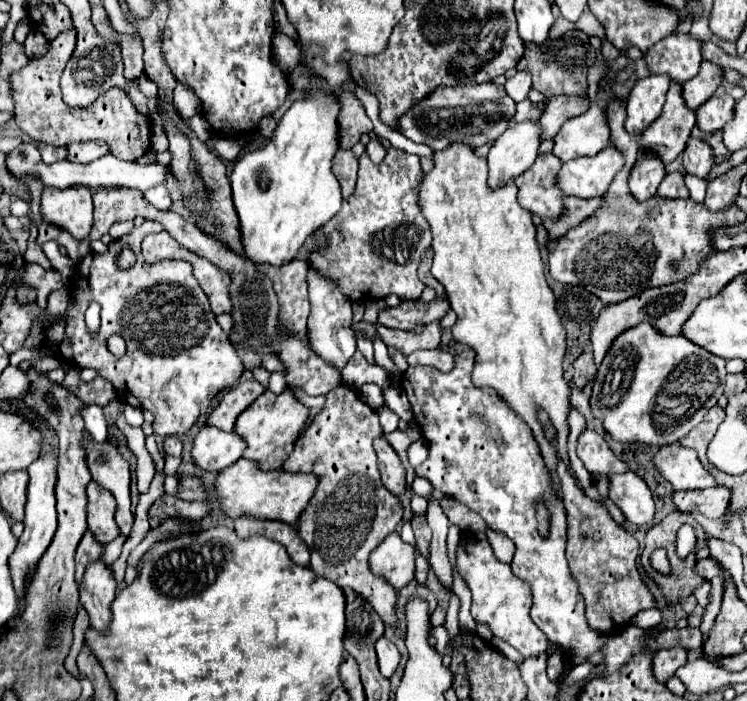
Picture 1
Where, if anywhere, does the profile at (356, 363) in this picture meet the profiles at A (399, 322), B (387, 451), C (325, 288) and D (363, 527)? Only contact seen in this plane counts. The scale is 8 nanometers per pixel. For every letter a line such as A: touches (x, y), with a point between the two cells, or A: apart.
A: apart
B: apart
C: touches (347, 361)
D: touches (350, 387)

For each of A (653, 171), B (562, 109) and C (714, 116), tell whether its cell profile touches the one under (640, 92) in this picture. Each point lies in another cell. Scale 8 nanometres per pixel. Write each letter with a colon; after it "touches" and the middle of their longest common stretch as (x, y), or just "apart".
A: apart
B: apart
C: apart

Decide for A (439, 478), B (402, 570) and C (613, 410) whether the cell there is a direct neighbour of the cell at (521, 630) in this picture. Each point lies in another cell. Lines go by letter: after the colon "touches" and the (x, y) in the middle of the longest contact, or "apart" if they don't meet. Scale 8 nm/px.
A: touches (531, 601)
B: apart
C: apart

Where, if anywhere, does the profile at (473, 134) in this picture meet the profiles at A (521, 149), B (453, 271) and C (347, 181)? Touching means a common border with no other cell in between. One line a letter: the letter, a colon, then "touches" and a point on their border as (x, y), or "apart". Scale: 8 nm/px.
A: touches (500, 135)
B: touches (455, 143)
C: apart

